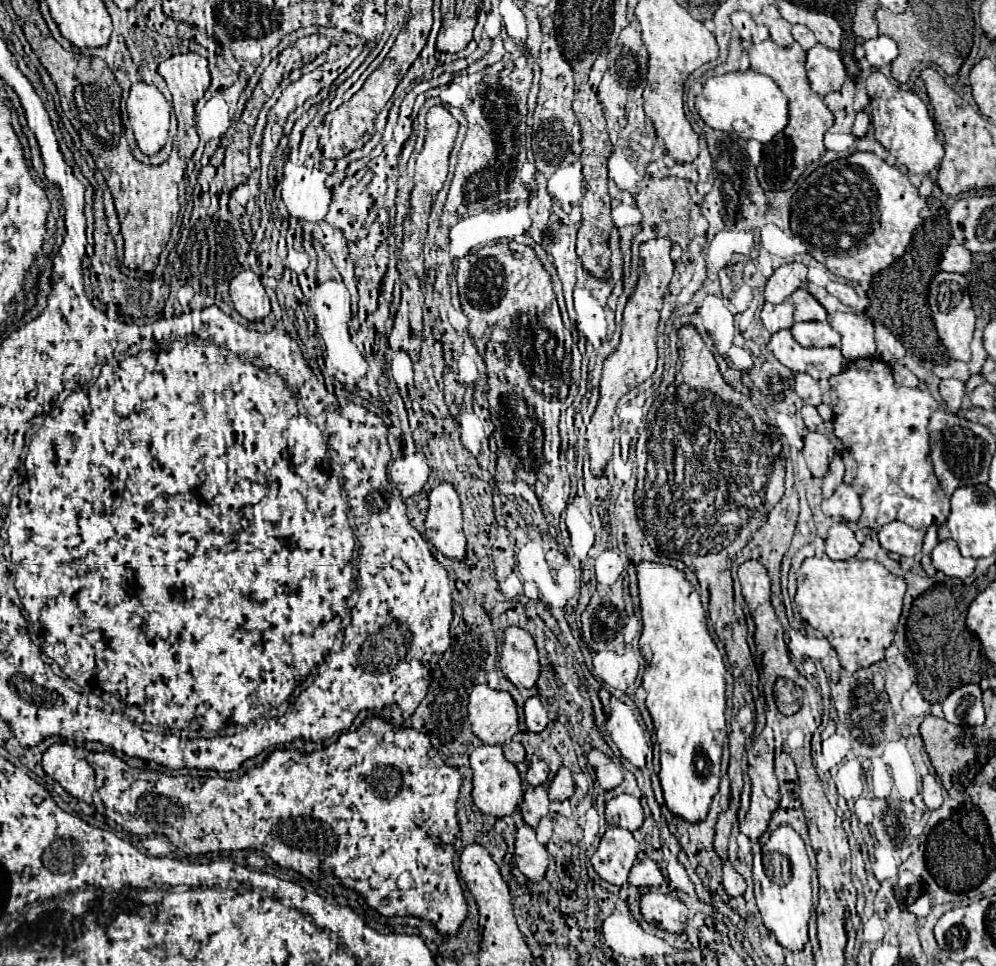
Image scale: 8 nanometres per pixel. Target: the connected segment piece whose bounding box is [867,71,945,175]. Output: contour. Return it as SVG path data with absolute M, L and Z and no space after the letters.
M879 71L869 75L867 93L871 97L871 121L875 139L893 155L911 175L929 175L943 159L943 145L937 139L935 123L929 117L925 103L913 93L901 89L895 81L887 79Z

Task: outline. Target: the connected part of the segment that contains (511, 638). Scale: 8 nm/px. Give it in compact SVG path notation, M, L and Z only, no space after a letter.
M521 627L505 629L503 651L499 659L503 675L517 687L533 687L539 677L539 657L533 637Z

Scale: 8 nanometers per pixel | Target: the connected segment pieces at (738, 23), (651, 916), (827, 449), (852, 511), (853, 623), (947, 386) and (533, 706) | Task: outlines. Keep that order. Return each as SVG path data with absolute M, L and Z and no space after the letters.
M745 11L731 13L731 23L733 23L735 31L739 33L739 37L743 41L747 41L747 43L759 43L759 41L763 41L763 39L769 37L767 29L763 25L757 25L753 21L753 17L749 13L745 13Z
M647 891L641 897L641 913L647 923L655 923L671 933L681 933L687 923L687 905L673 893Z
M807 433L805 437L805 447L803 447L803 457L807 459L807 465L813 473L813 477L823 477L829 469L831 459L835 457L835 447L831 445L827 435L821 433Z
M841 483L843 487L837 487L835 493L823 501L821 509L829 517L837 517L843 521L857 521L861 515L861 501L855 489L847 483Z
M811 557L805 559L799 573L797 573L797 595L795 605L801 613L801 617L817 631L825 635L825 639L831 643L831 647L839 655L839 663L847 671L857 671L861 667L869 667L873 663L879 663L885 659L885 651L893 643L895 629L899 625L901 609L903 609L903 597L905 597L907 585L903 577L893 575L883 563L871 561L871 559L847 559L847 561L831 561L829 557Z
M943 379L939 385L939 391L945 401L945 409L955 413L961 405L961 397L965 395L965 383L959 379Z
M529 697L525 701L525 721L527 721L527 729L529 731L543 731L547 727L547 709L545 705L539 701L539 697Z

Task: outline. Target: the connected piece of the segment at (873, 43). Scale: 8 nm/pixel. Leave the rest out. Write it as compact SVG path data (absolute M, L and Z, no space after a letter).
M879 35L877 39L869 39L863 43L865 47L865 59L873 65L873 67L883 67L883 65L891 65L893 59L897 57L897 45L893 39Z

